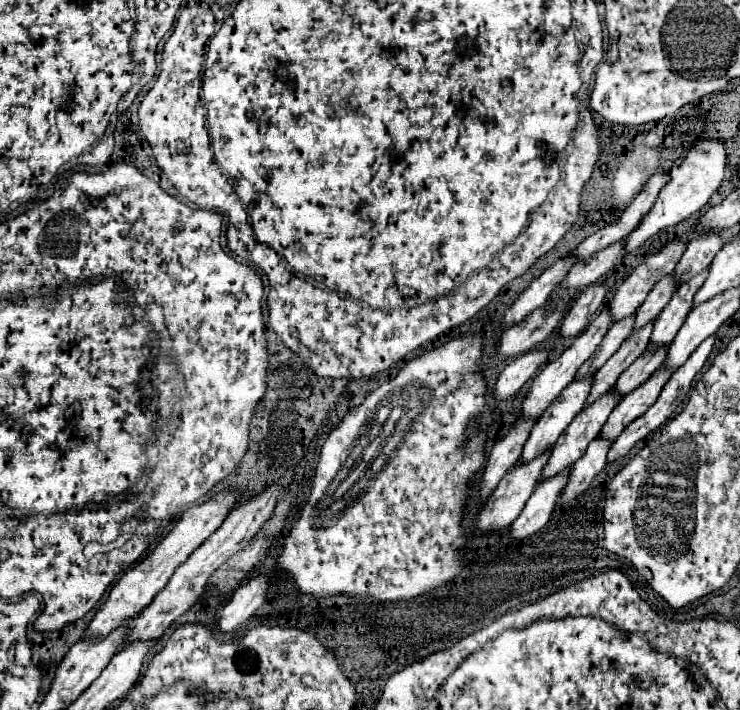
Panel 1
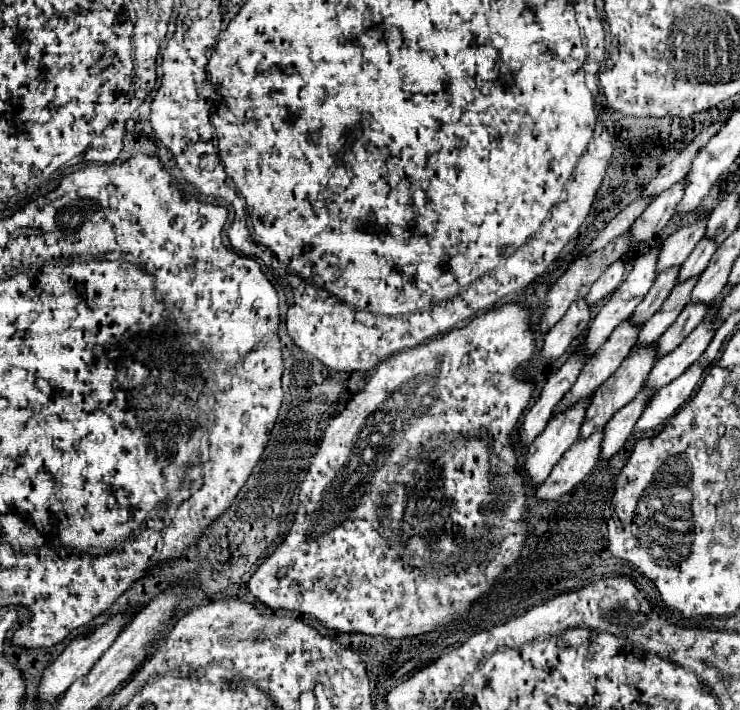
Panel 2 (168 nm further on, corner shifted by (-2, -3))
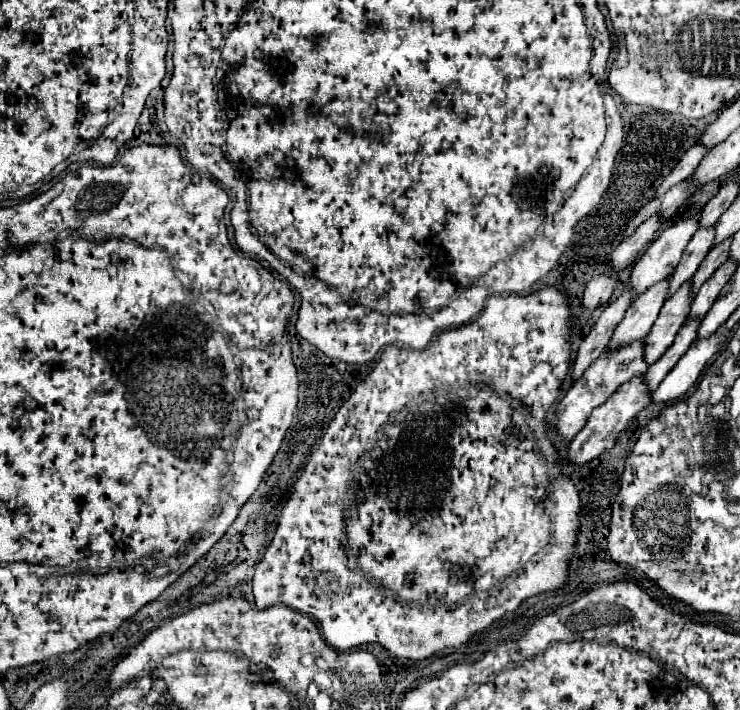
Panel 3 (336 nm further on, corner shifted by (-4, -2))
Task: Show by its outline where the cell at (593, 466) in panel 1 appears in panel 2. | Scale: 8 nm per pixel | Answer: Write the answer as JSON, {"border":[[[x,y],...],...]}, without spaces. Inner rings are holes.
{"border":[[[641,391],[631,403],[627,403],[619,413],[615,413],[611,417],[611,421],[603,429],[599,461],[607,461],[607,459],[611,459],[613,455],[617,455],[623,449],[627,437],[633,431],[633,425],[637,423],[639,415],[647,407],[647,401],[649,401],[649,393]]]}

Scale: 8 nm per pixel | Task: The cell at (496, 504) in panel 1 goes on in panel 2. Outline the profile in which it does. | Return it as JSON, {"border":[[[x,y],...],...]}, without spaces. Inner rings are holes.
{"border":[[[581,401],[569,407],[565,413],[551,417],[545,431],[529,445],[523,469],[531,485],[539,487],[549,477],[561,455],[577,441],[587,405],[589,401]]]}

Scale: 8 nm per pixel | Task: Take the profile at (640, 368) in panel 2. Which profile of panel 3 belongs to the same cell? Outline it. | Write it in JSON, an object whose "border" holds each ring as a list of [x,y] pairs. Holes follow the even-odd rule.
{"border":[[[693,278],[683,282],[681,288],[671,298],[665,300],[659,312],[659,318],[655,320],[651,332],[645,336],[647,340],[645,362],[647,364],[653,364],[663,356],[663,352],[673,344],[679,328],[685,324],[691,312],[691,300],[693,300],[691,284],[693,284]]]}

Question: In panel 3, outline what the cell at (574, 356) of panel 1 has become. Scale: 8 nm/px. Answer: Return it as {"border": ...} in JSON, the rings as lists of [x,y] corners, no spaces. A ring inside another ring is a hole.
{"border":[[[699,214],[683,218],[665,228],[657,240],[653,240],[641,258],[635,262],[629,286],[635,290],[633,298],[643,294],[651,284],[667,278],[679,264],[685,246],[693,238],[699,226]]]}

